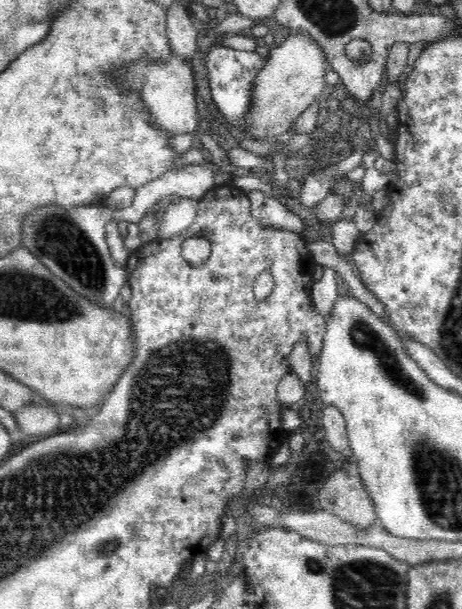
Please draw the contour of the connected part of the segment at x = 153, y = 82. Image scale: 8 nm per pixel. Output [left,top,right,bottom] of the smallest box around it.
[119,52,197,136]

